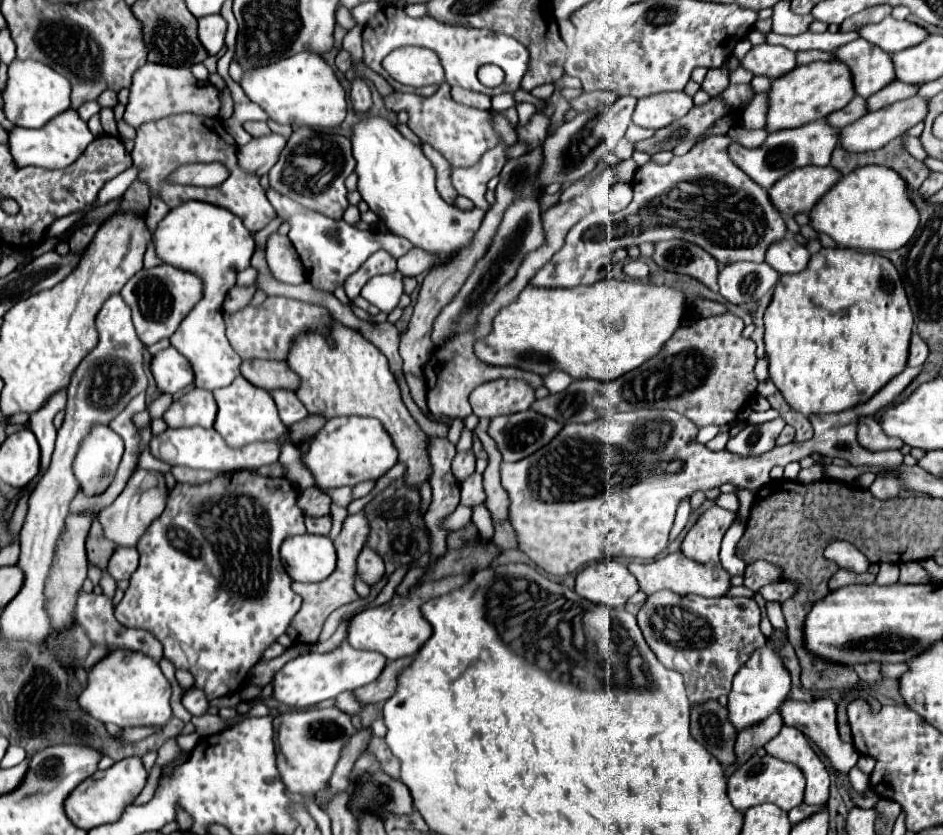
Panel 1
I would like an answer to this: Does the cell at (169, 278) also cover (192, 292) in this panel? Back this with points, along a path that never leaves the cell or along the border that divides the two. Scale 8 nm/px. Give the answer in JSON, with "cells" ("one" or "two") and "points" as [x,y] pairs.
{"cells":"one","points":[[179,286]]}

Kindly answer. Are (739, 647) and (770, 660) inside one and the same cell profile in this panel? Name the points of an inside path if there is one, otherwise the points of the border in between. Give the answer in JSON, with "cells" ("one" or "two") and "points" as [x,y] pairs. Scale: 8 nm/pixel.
{"cells":"two","points":[[728,696],[732,688],[734,675],[738,673],[742,665],[746,664],[746,661],[750,659],[750,655],[756,649],[762,648],[767,644]]}

